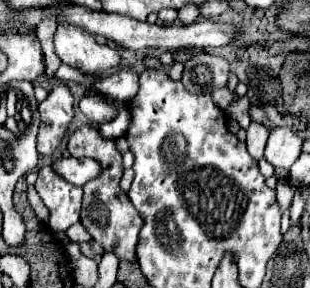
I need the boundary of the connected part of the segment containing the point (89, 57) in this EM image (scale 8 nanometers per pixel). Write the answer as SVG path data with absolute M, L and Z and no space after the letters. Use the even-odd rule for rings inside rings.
M57 24L53 44L61 62L83 74L109 70L121 60L115 48L99 46L93 36L87 36L87 32L83 32L83 28L75 28L75 24Z

